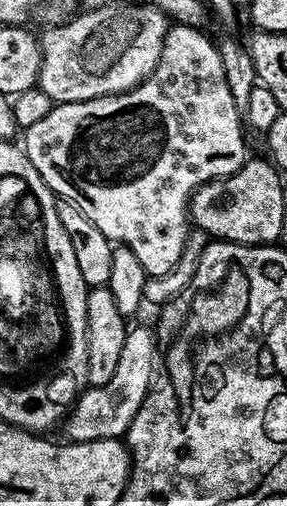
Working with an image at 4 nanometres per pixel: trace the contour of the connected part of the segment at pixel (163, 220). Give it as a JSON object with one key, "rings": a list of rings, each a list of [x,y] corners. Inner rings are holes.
{"rings":[[[172,25],[163,41],[161,56],[157,60],[155,71],[141,84],[137,84],[132,90],[126,90],[120,94],[110,94],[84,102],[60,102],[52,105],[49,116],[37,120],[37,124],[33,124],[22,135],[24,142],[22,142],[22,145],[25,147],[27,159],[33,164],[33,168],[37,168],[41,180],[45,180],[47,187],[62,201],[81,208],[81,212],[85,212],[85,216],[89,216],[89,220],[93,220],[93,224],[97,224],[97,228],[101,228],[101,232],[111,239],[112,243],[129,247],[133,256],[137,256],[137,260],[141,260],[141,268],[145,268],[145,272],[151,278],[159,278],[172,273],[176,269],[174,266],[182,260],[183,245],[187,242],[187,226],[189,230],[189,207],[195,191],[207,182],[237,172],[249,157],[247,146],[243,143],[245,122],[233,102],[232,93],[229,92],[218,45],[214,41],[211,43],[202,34],[203,32],[202,29],[194,26]]]}

